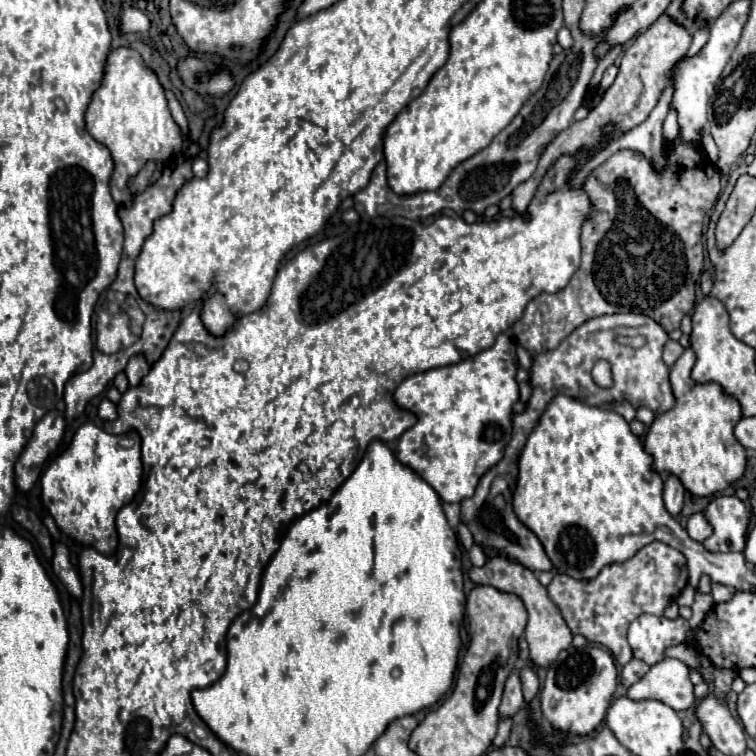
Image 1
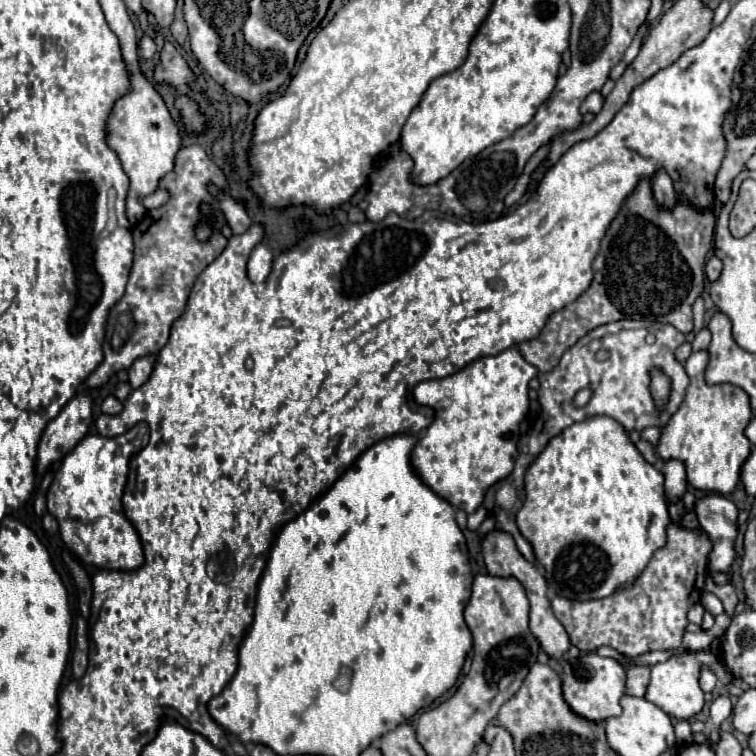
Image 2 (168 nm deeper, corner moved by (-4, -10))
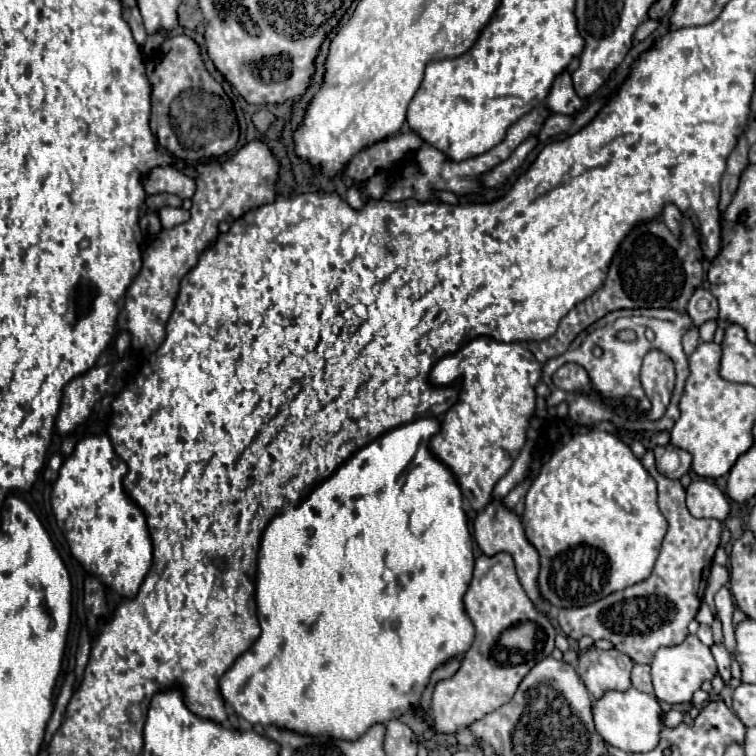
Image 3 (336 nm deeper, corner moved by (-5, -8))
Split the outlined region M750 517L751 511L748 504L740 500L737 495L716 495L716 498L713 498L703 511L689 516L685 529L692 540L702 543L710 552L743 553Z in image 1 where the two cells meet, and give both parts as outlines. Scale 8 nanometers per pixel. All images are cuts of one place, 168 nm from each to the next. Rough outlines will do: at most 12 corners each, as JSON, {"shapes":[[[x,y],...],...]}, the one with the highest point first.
{"shapes":[[[716,495],[703,509],[710,552],[743,553],[751,511]],[[703,511],[689,516],[685,529],[696,542],[712,535]]]}

